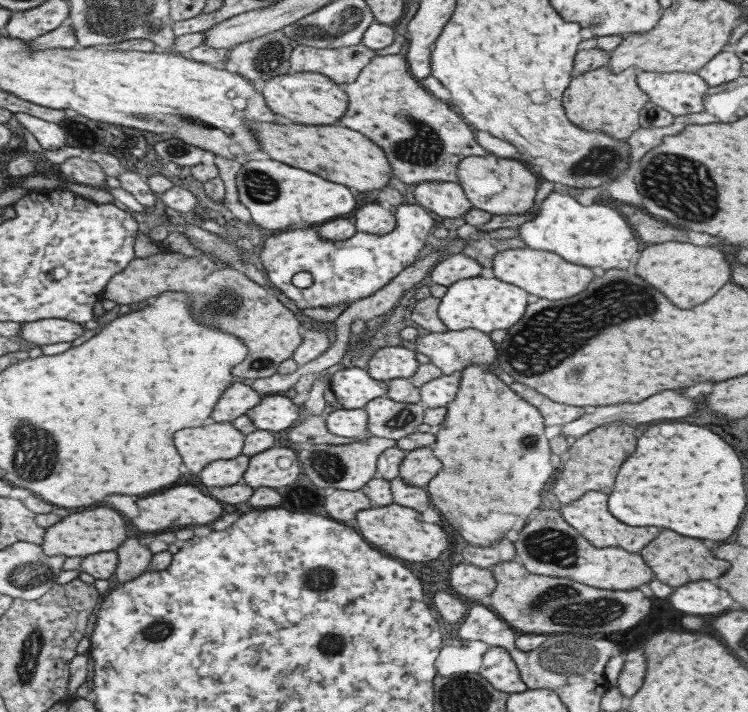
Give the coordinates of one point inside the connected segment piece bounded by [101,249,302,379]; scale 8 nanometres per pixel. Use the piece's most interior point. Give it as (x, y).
(221, 296)

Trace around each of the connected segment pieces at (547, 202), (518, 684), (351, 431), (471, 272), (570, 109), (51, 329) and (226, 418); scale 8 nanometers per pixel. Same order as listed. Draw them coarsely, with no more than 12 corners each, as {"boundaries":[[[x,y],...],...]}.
{"boundaries":[[[555,191],[517,225],[532,249],[627,268],[637,242],[609,205]],[[501,647],[482,654],[476,674],[504,693],[528,689]],[[338,409],[325,416],[335,436],[370,437],[365,409]],[[462,252],[439,261],[428,273],[431,284],[448,287],[479,275],[482,266]],[[636,68],[571,78],[565,117],[627,140],[648,96]],[[59,318],[20,323],[19,339],[38,346],[71,342],[80,324]],[[232,382],[213,405],[209,421],[231,422],[262,396]]]}

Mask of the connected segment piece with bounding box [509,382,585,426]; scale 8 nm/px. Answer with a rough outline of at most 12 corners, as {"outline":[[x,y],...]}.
{"outline":[[509,386],[543,416],[545,426],[562,425],[581,417],[583,407],[553,402],[521,386]]}

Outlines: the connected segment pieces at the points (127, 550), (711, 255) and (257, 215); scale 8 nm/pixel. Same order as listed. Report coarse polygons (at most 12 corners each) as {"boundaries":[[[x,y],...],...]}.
{"boundaries":[[[125,540],[115,552],[114,571],[121,584],[148,571],[152,555]],[[711,246],[645,247],[635,274],[677,308],[711,298],[730,263]],[[275,159],[245,161],[238,201],[264,230],[355,208],[349,188]]]}

